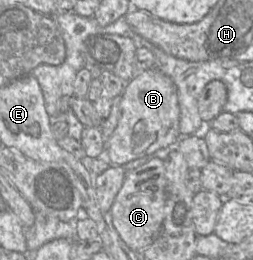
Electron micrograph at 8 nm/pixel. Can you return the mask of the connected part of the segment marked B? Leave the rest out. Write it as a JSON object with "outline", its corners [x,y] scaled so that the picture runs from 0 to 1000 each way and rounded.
{"outline":[[[617,258],[538,281],[506,312],[474,369],[474,450],[458,492],[415,550],[415,581],[395,608],[443,623],[455,638],[482,638],[514,619],[589,600],[621,581],[648,581],[696,558],[715,531],[708,512],[711,423],[700,342],[680,308]]]}

